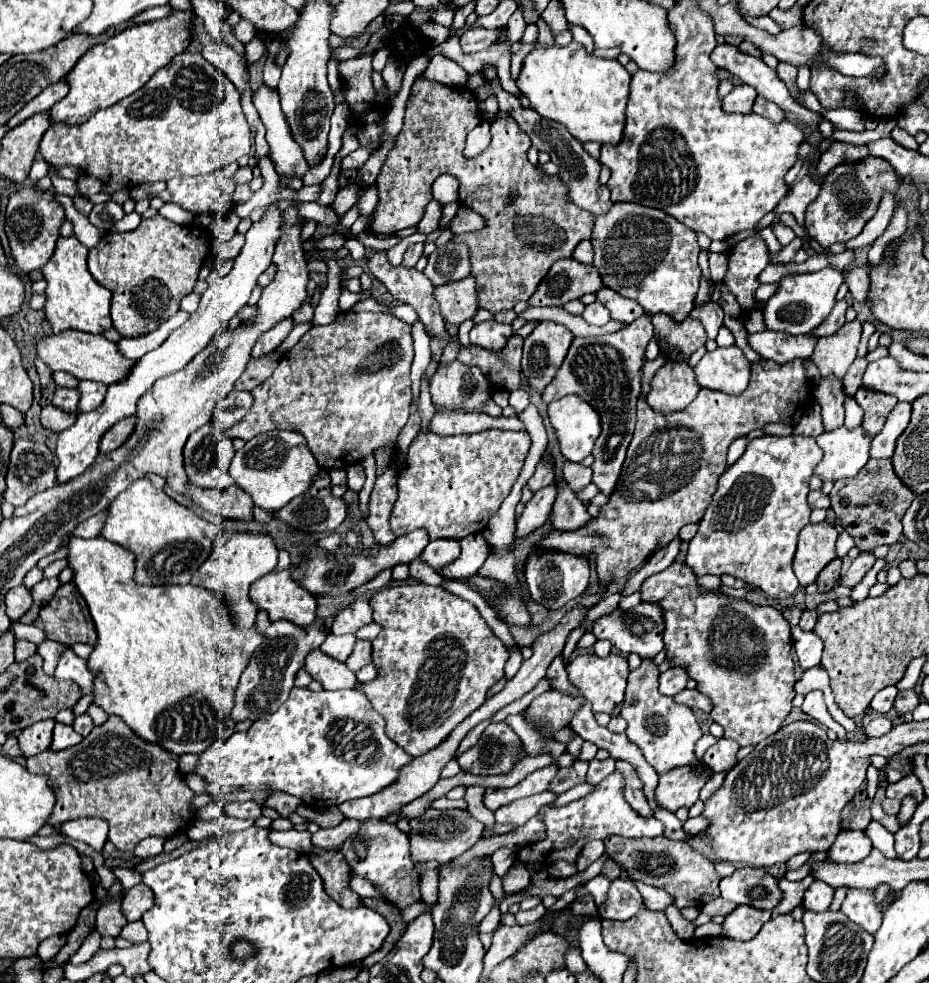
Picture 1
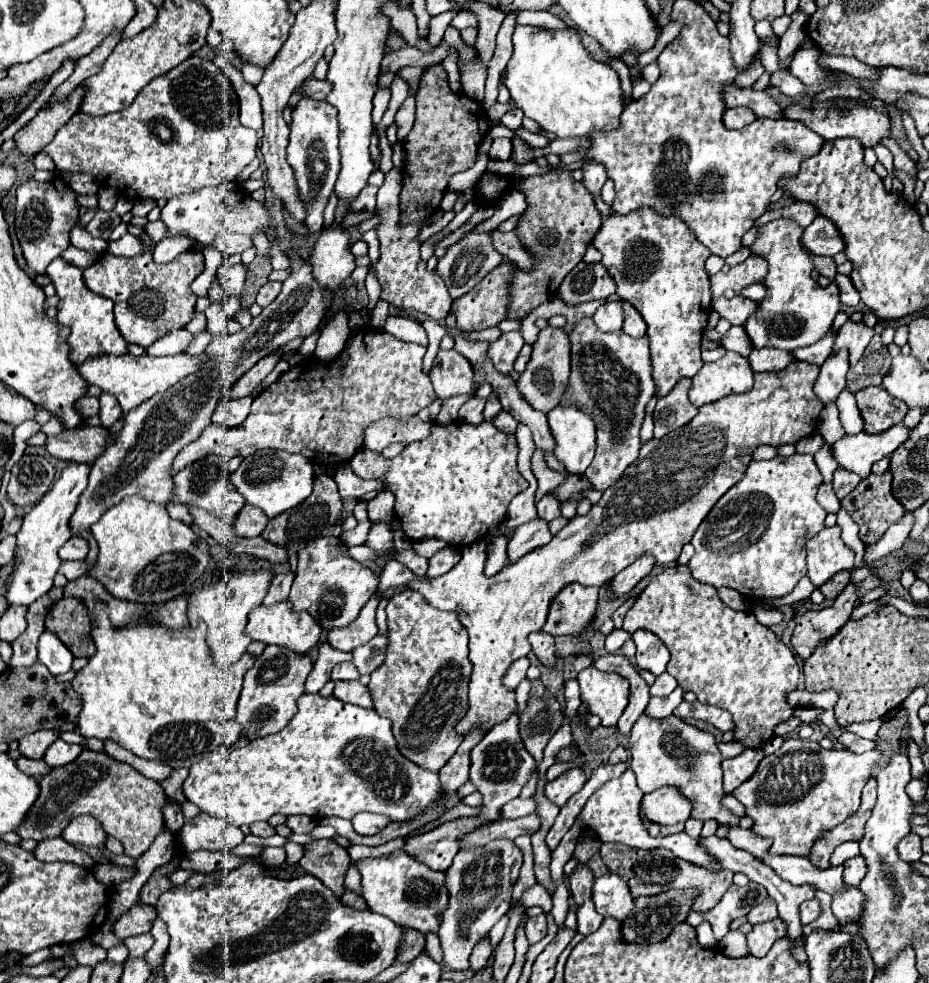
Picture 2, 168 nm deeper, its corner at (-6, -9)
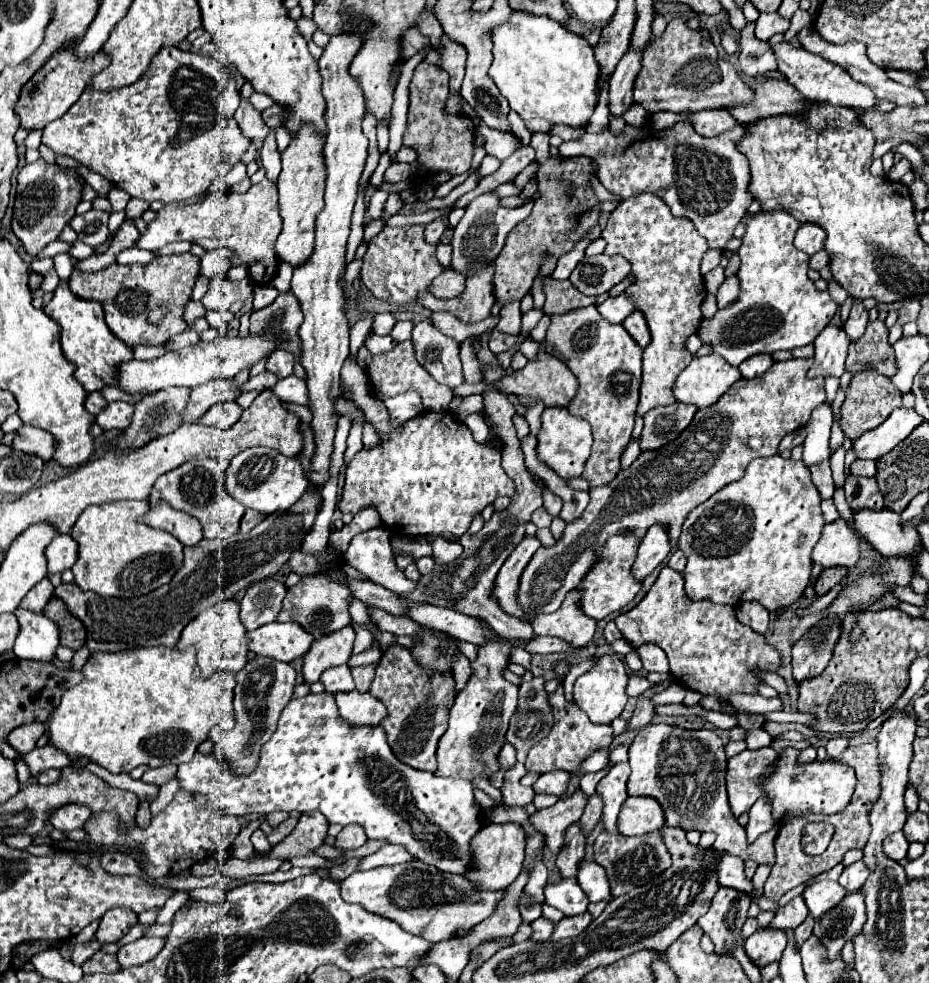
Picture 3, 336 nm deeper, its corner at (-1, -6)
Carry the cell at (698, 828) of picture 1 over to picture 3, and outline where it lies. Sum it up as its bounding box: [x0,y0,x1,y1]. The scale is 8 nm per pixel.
[748,797,776,841]

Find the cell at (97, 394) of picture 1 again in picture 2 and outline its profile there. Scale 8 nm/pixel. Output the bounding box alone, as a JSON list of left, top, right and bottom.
[99,392,121,426]

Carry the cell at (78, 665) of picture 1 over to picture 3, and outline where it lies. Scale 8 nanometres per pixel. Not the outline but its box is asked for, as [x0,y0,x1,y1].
[14,607,58,663]

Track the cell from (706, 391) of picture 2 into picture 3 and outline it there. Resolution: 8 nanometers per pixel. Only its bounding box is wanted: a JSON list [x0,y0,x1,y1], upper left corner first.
[672,355,738,409]

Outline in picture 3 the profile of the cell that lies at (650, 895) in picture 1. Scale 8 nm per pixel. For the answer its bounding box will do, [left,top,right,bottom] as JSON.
[698,887,750,957]

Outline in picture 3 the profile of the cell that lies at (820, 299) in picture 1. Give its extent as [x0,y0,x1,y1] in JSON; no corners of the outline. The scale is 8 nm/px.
[696,211,838,367]

